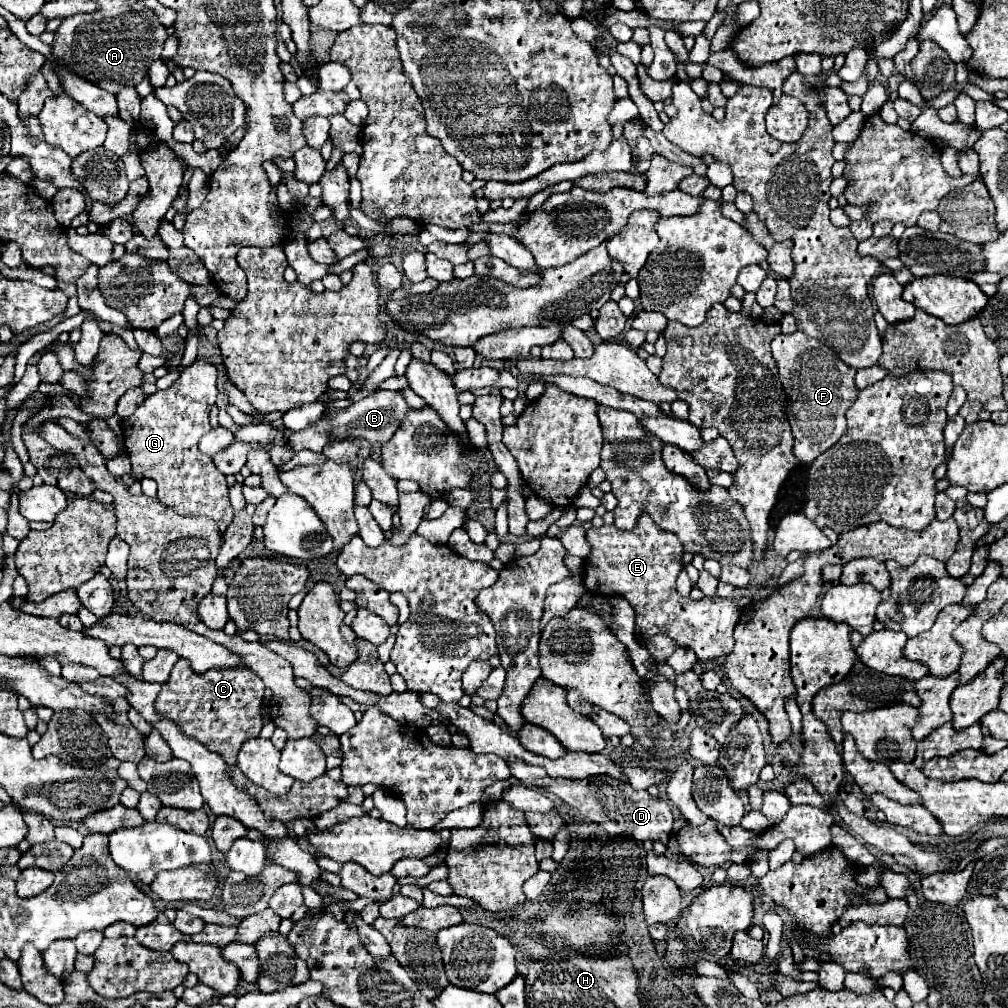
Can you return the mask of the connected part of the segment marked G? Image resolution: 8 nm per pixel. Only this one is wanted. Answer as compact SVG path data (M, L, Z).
M196 359L192 365L184 367L174 385L166 391L156 391L150 395L132 417L122 421L124 429L124 449L132 461L132 473L142 473L148 479L158 483L158 499L178 511L178 515L206 515L216 521L220 535L232 523L234 509L228 499L228 485L224 475L214 467L208 455L202 455L198 449L198 439L210 429L208 411L216 403L216 365Z

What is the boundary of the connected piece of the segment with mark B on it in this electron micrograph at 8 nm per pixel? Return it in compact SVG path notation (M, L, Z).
M376 391L368 397L364 397L358 403L352 403L344 409L324 413L316 423L310 423L302 431L292 431L292 429L282 429L282 439L292 447L294 453L302 449L312 449L314 453L322 453L326 445L334 441L344 441L344 439L366 439L370 445L376 443L386 443L394 431L398 429L398 423L406 417L406 411L410 407L406 405L404 397L400 391Z

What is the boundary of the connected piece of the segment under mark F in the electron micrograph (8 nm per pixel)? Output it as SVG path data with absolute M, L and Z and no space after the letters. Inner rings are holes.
M796 331L792 335L778 335L772 341L772 355L778 363L778 371L780 371L780 379L786 391L786 415L792 427L792 435L794 435L794 455L800 463L812 463L820 453L828 451L846 431L846 409L854 403L856 395L858 395L858 387L854 385L854 375L856 369L846 365L840 355L836 351L832 351L828 345L824 345L822 341L810 339L804 333Z

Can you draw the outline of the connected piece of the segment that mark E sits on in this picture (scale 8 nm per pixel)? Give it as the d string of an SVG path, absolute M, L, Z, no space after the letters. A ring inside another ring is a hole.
M642 513L632 531L618 529L616 525L592 527L588 541L592 555L586 559L586 589L600 597L624 597L636 611L636 625L644 625L636 633L642 645L648 643L648 637L662 633L680 647L694 649L700 661L724 657L734 649L732 631L738 623L738 607L718 595L700 601L678 595L674 581L682 571L682 541L674 533L662 531L650 515Z

